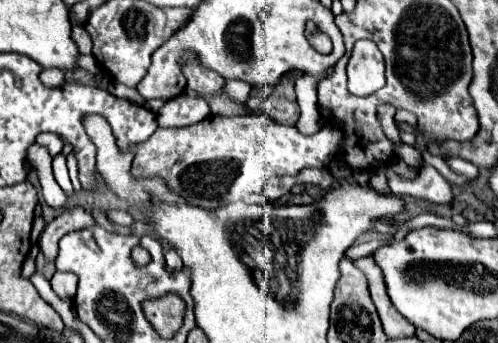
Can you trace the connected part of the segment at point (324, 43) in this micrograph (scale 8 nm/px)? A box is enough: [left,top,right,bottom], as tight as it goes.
[305,21,332,54]

